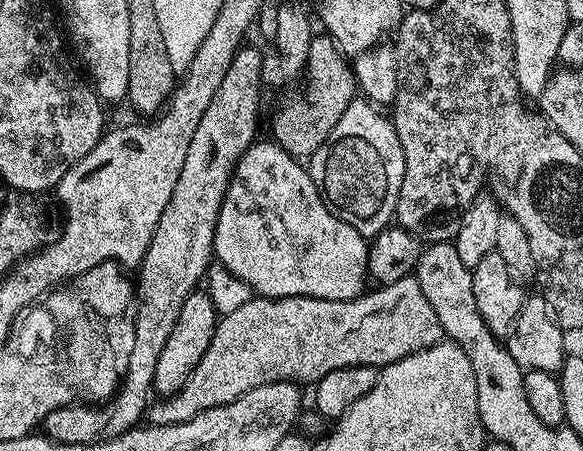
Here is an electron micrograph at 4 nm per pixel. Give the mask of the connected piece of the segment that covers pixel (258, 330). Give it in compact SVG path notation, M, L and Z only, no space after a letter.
M408 274L401 280L378 286L376 289L378 291L369 289L356 299L343 301L329 301L319 297L255 297L247 301L247 305L235 309L235 313L220 316L215 333L211 337L211 345L207 345L207 353L203 353L191 377L187 377L187 385L183 385L179 393L158 398L148 408L148 422L158 427L191 421L191 417L212 407L227 405L259 385L302 381L301 379L316 381L327 373L344 367L380 369L411 353L419 353L431 345L442 342L443 332L439 325L439 317L435 317L435 309L431 301L427 301L427 293L423 293L416 277Z

